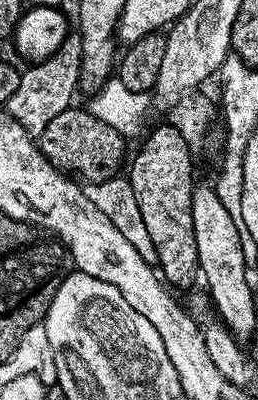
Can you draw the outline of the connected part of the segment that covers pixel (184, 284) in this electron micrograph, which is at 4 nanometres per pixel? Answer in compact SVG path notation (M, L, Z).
M166 122L146 138L145 148L138 150L137 157L133 160L133 169L127 173L131 190L135 190L135 202L139 202L139 210L143 214L143 226L147 226L147 234L151 234L151 242L155 242L156 267L166 285L172 286L174 289L192 289L196 285L193 283L196 280L198 283L199 280L195 226L191 218L191 198L195 187L193 159L195 159L194 153L189 150L183 134L172 123Z

